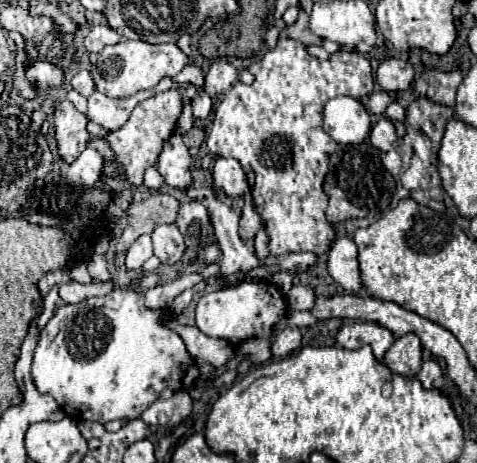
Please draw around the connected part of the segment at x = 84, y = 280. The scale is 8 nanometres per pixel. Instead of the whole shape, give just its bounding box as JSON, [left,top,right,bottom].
[70,262,92,284]

